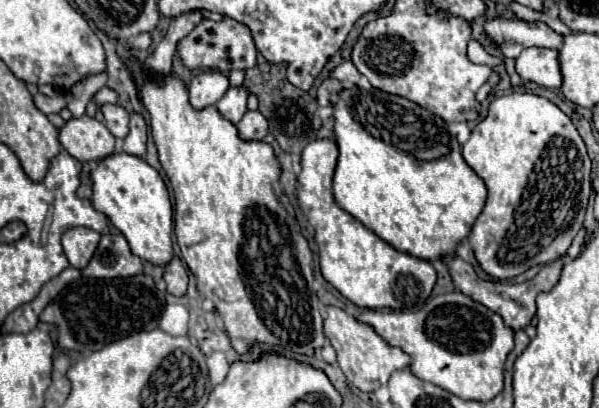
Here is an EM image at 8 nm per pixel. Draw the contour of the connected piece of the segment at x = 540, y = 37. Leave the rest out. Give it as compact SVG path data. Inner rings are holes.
M495 18L485 24L485 32L503 48L505 58L517 58L529 46L555 48L555 50L563 46L563 36L551 30L545 22Z

